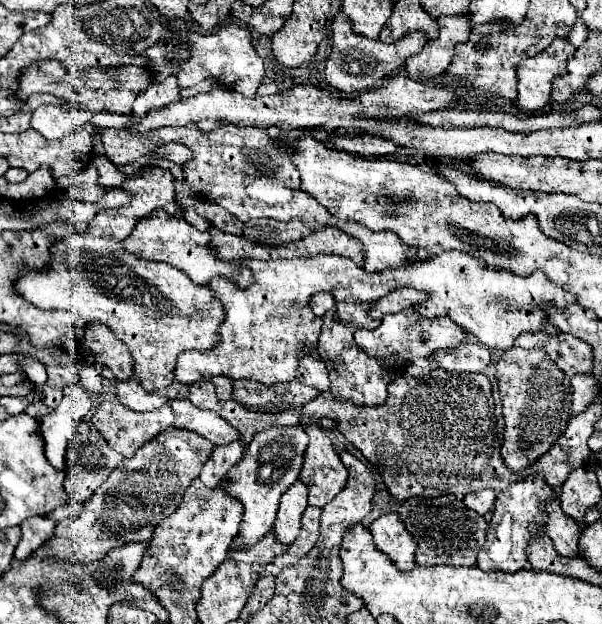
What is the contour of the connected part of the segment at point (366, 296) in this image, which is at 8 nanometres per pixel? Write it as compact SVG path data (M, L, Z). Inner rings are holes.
M445 250L437 256L427 260L415 260L401 268L387 268L381 272L367 272L365 268L353 264L353 260L333 254L317 254L311 258L295 258L295 260L237 260L239 266L253 272L253 284L249 288L239 288L235 280L225 280L225 276L217 276L209 282L209 290L225 308L225 320L219 326L219 342L215 348L209 350L189 350L177 356L175 366L175 380L181 384L195 384L197 380L211 380L213 376L227 376L231 380L247 378L257 380L261 384L275 384L275 382L289 382L295 378L295 370L299 360L307 354L317 352L319 332L323 326L323 318L315 316L311 310L311 298L317 292L331 292L335 300L361 304L361 302L375 302L383 298L393 288L407 286L427 294L425 304L417 304L417 312L425 312L425 316L449 316L457 326L467 330L471 336L479 338L481 344L489 346L491 350L509 350L515 344L515 338L521 332L535 332L535 330L549 330L549 322L545 314L537 308L543 302L555 302L559 308L575 302L573 292L557 288L553 282L545 278L543 272L533 272L531 276L517 276L507 270L493 270L485 266L485 262L465 256L457 250Z

